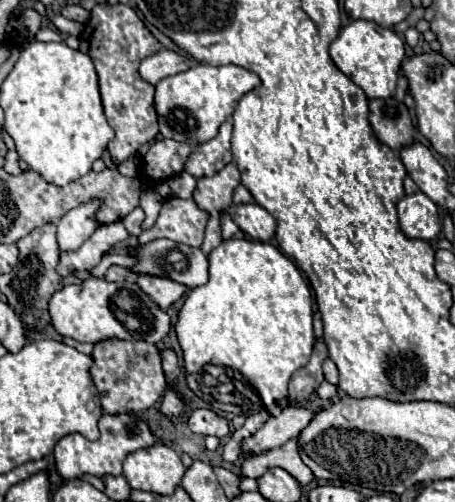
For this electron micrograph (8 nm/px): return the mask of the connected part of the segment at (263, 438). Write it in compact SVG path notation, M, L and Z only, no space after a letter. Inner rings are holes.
M301 405L285 407L281 415L269 417L267 423L255 435L243 441L243 453L257 455L257 453L281 447L289 439L297 437L313 417L315 417L315 411L307 407L301 407Z

